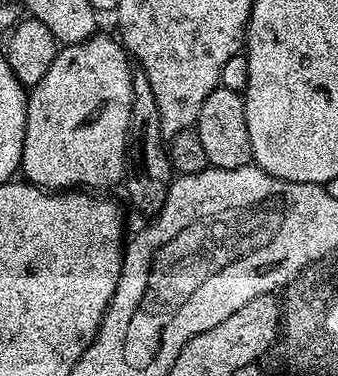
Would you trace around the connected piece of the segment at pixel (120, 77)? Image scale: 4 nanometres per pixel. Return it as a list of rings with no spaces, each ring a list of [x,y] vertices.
[[[94,35],[77,45],[63,46],[57,52],[54,63],[50,63],[50,71],[46,71],[46,75],[42,75],[39,83],[31,86],[28,93],[28,110],[26,111],[26,135],[22,143],[22,159],[20,160],[23,180],[30,185],[39,185],[40,188],[49,191],[108,191],[111,185],[119,186],[124,180],[124,152],[130,127],[130,99],[132,98],[134,65],[130,60],[128,50],[115,36],[112,36],[113,38],[100,36]]]

